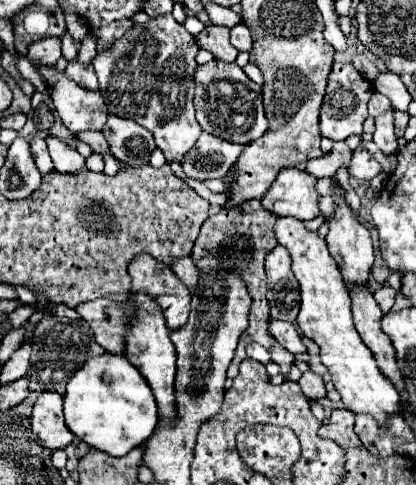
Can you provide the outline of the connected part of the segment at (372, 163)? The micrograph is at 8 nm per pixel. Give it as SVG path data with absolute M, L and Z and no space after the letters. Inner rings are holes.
M359 146L355 152L353 152L355 158L351 158L351 166L349 166L349 176L353 178L359 178L359 180L369 180L373 176L377 176L381 172L381 166L379 162L363 148Z

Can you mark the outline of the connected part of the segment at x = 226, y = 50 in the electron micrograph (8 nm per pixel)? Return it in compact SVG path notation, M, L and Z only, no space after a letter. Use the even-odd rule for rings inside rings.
M207 26L197 36L197 44L199 44L199 48L211 52L217 60L221 60L221 62L233 62L239 52L231 46L229 34L231 34L229 28L223 28L223 26Z

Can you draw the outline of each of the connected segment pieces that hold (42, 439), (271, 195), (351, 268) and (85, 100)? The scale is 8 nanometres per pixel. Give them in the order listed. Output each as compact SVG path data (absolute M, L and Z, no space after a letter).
M55 392L39 394L29 420L39 444L49 450L67 448L75 438L63 422L63 398Z
M285 168L277 174L273 186L261 198L261 204L273 212L275 216L293 216L297 220L313 220L319 216L319 194L315 190L317 178L313 180L309 172L301 172L297 168Z
M341 186L335 188L333 198L339 202L339 206L337 206L337 212L333 214L333 218L329 220L329 234L325 238L327 246L329 246L329 252L331 252L331 256L335 258L337 266L339 266L339 272L341 272L341 278L343 278L347 290L367 286L369 284L369 274L371 274L371 268L373 268L373 260L375 260L369 230L363 224L359 224L353 210L347 206L345 190Z
M35 66L35 70L45 80L47 92L53 100L53 106L55 106L55 110L57 110L57 114L59 114L59 118L65 124L67 130L71 130L73 134L79 134L83 130L101 130L105 126L107 106L105 106L105 100L103 100L101 92L85 90L83 86L73 82L65 72L59 72L57 66Z

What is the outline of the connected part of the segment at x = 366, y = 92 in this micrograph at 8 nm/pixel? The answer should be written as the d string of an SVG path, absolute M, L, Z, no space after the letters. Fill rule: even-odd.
M335 62L329 74L325 102L321 106L321 134L329 140L345 140L351 134L363 134L363 122L367 118L367 102L371 98L371 82L367 82L353 64Z

